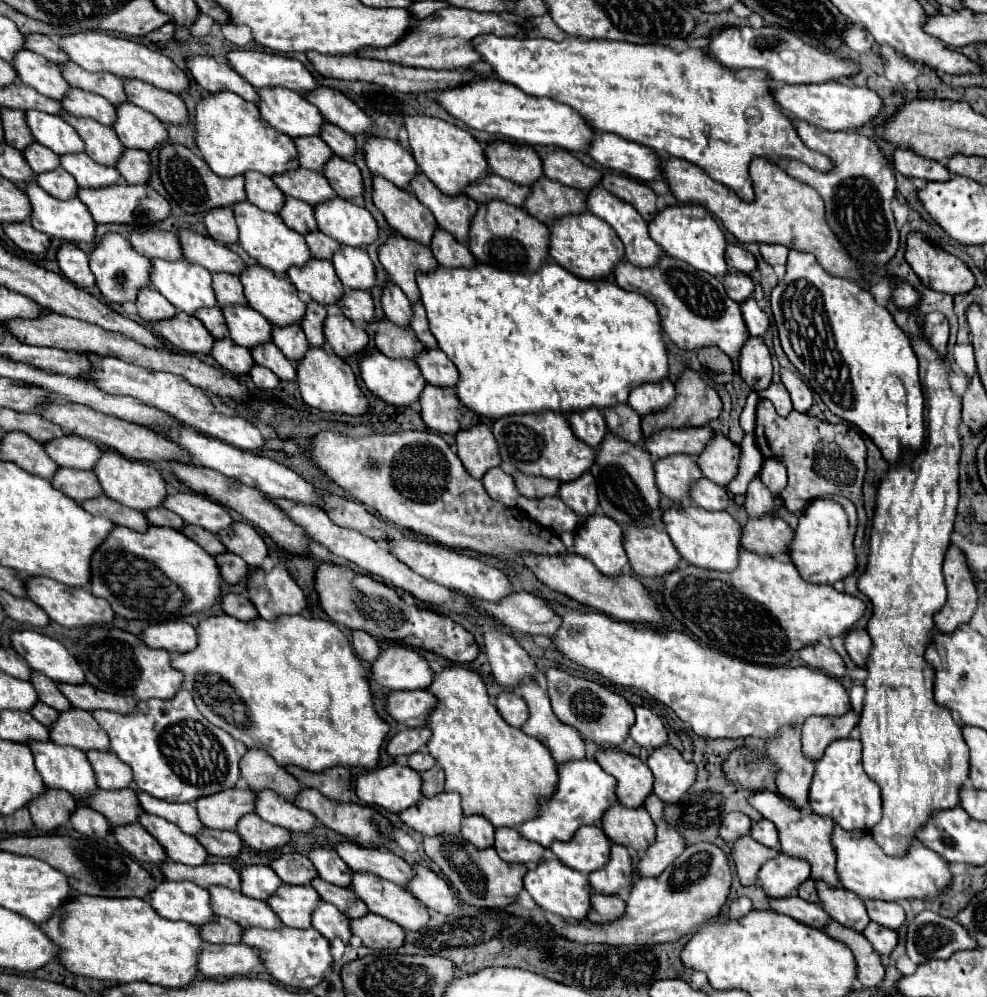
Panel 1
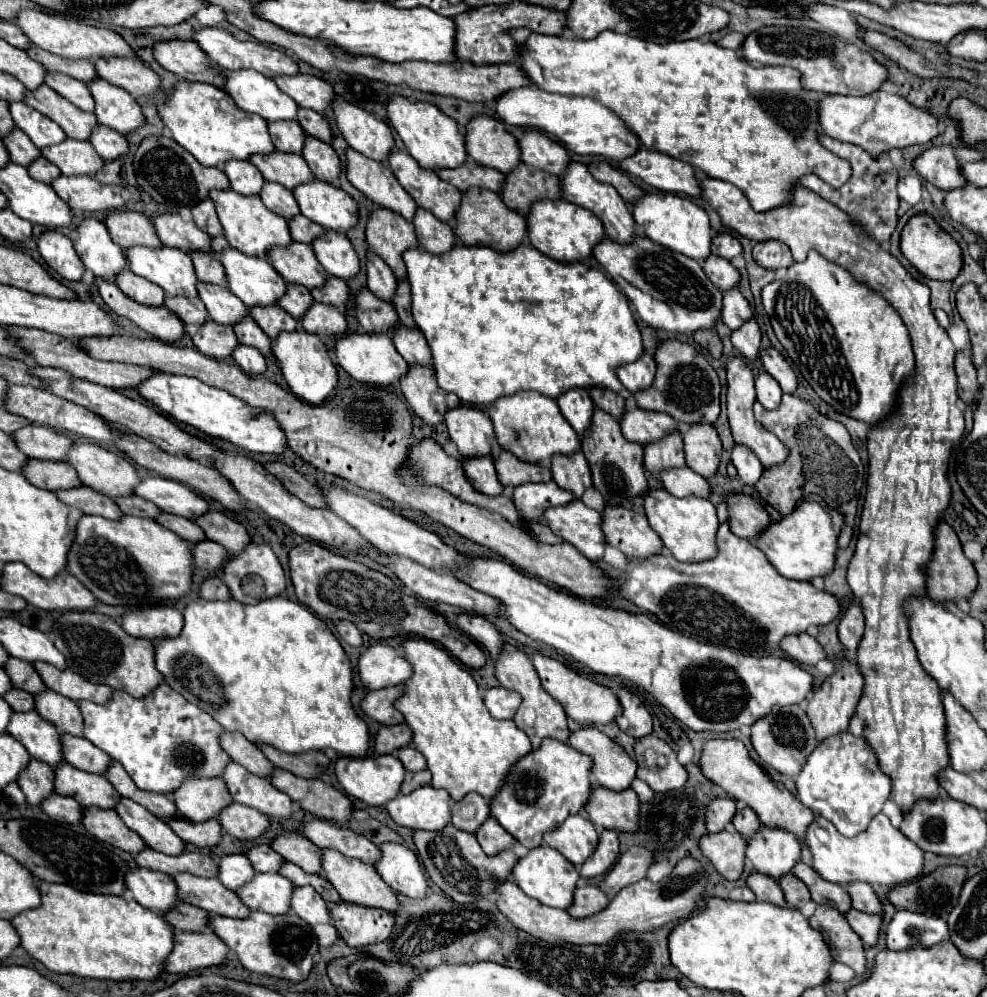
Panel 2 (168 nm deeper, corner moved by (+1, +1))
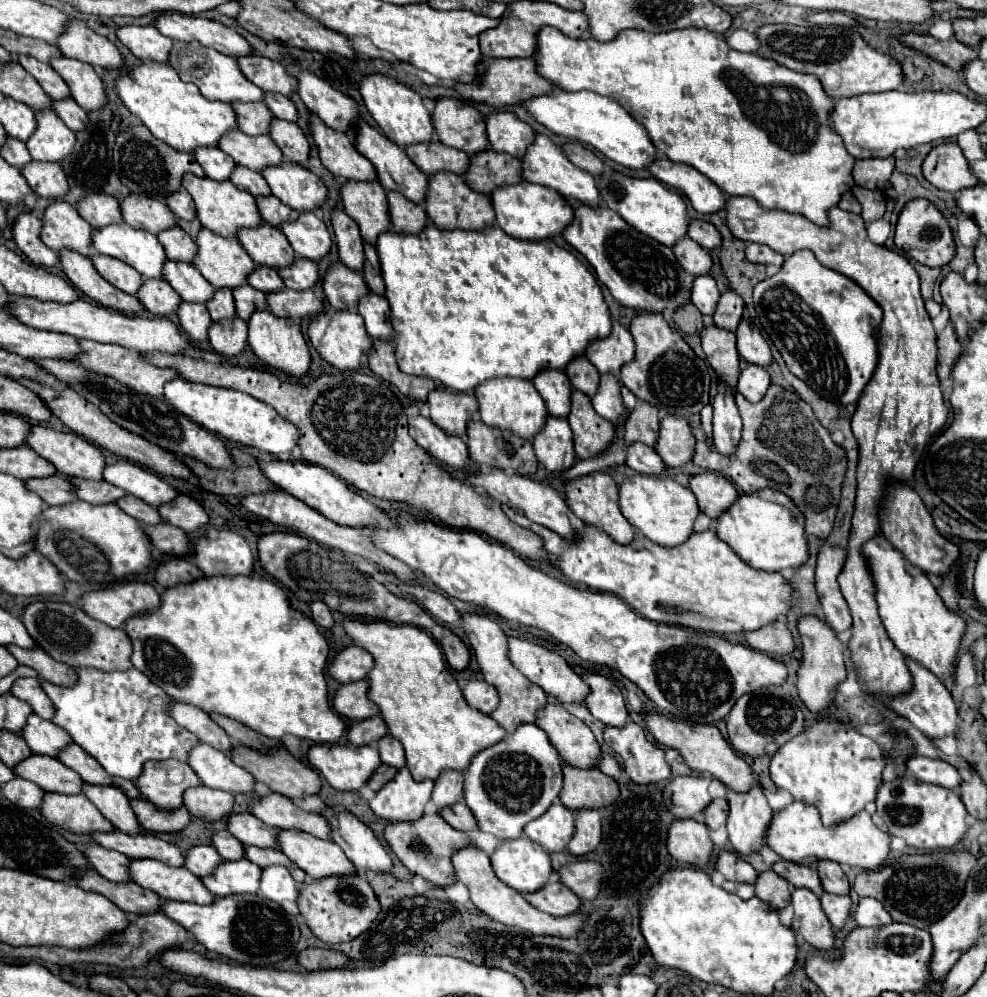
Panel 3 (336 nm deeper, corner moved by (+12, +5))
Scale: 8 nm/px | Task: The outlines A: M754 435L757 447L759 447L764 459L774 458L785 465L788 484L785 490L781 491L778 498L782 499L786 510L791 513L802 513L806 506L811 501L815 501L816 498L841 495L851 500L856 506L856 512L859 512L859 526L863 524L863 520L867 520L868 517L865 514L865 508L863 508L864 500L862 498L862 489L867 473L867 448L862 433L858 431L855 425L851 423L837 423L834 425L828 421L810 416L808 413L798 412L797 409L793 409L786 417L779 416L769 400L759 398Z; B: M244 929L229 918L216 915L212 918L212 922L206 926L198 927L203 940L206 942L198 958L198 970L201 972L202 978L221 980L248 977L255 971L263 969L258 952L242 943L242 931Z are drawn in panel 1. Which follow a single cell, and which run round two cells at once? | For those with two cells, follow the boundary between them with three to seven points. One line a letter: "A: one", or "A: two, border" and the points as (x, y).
A: one
B: two, border (206, 943), (224, 944), (241, 943)

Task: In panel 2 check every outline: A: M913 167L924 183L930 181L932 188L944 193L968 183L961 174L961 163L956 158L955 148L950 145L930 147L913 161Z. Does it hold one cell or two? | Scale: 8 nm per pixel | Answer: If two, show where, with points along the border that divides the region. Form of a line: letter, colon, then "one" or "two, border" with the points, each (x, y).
A: one

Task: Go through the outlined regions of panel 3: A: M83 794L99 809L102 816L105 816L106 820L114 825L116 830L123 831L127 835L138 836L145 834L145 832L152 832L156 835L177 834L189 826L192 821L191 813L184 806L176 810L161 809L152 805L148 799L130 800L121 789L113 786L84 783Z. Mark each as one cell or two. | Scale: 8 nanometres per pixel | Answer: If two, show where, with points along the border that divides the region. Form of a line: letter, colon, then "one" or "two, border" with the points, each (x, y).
A: two, border (130, 800), (129, 802), (139, 820), (138, 822), (146, 831)

